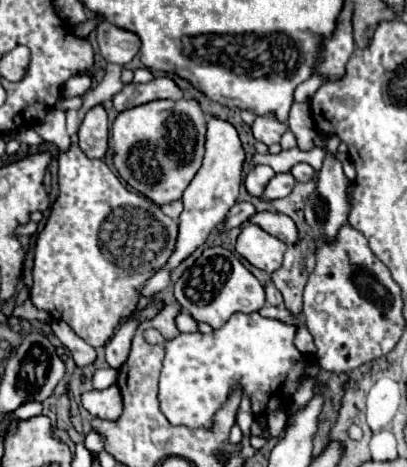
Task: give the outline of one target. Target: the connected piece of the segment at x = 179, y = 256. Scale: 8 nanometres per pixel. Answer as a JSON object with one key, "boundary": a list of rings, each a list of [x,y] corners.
{"boundary":[[[207,118],[207,144],[205,144],[205,158],[203,158],[203,166],[201,170],[195,174],[195,178],[191,180],[191,184],[187,186],[187,190],[183,192],[183,212],[179,216],[179,236],[177,236],[177,244],[175,244],[175,252],[171,254],[171,258],[167,260],[167,264],[163,268],[159,268],[139,290],[139,296],[155,296],[157,292],[161,292],[163,288],[169,286],[171,282],[171,272],[185,260],[189,258],[201,244],[205,244],[207,236],[211,234],[211,230],[215,230],[227,216],[229,208],[237,202],[239,196],[239,186],[241,186],[241,170],[243,170],[243,148],[241,148],[241,140],[237,130],[223,120],[217,118]]]}

